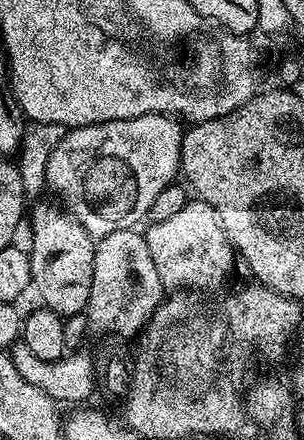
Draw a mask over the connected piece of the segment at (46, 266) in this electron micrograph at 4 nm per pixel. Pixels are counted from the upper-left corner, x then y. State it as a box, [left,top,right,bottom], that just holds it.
[27,201,95,319]

